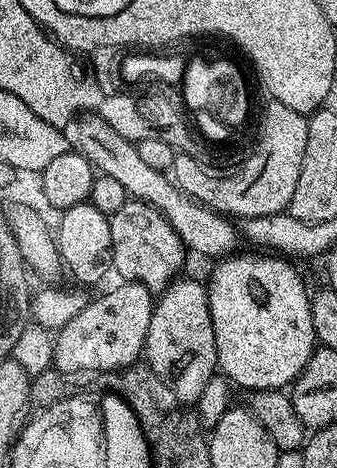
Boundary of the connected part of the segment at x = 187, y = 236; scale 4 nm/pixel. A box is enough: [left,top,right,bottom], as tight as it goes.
[75,111,238,259]

